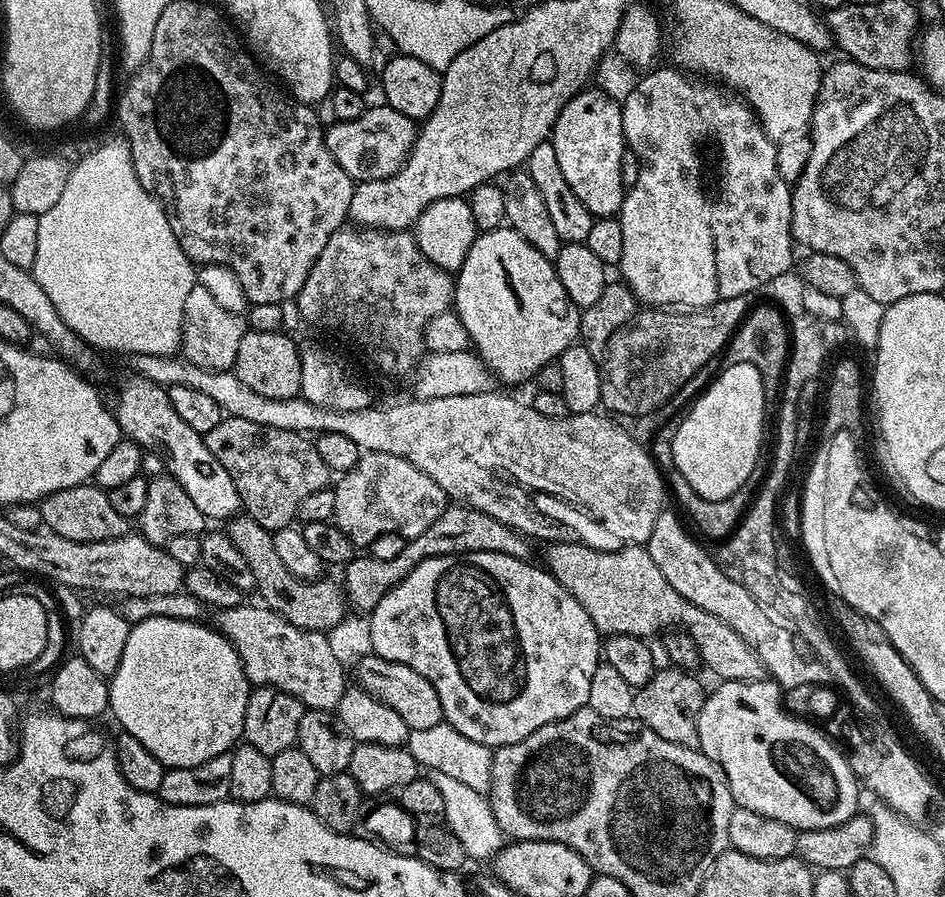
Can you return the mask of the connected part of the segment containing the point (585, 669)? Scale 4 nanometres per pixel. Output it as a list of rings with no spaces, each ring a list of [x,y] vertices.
[[[466,553],[457,556],[430,557],[416,565],[404,578],[397,582],[393,588],[378,602],[375,609],[370,613],[370,638],[372,639],[372,652],[377,656],[386,658],[390,662],[402,662],[402,666],[410,666],[410,670],[418,670],[418,674],[422,674],[422,678],[426,678],[426,682],[430,682],[430,686],[434,686],[434,690],[438,690],[438,700],[442,702],[442,710],[444,711],[444,720],[451,728],[458,730],[458,734],[466,734],[466,738],[470,738],[473,742],[485,744],[490,749],[498,749],[507,744],[514,742],[522,742],[522,738],[526,738],[530,734],[534,734],[534,730],[538,730],[542,726],[546,726],[550,722],[558,722],[562,718],[566,718],[570,714],[574,714],[579,708],[585,707],[590,698],[590,678],[594,678],[594,670],[602,663],[602,634],[594,626],[594,622],[590,622],[590,614],[586,614],[586,610],[582,610],[582,606],[578,603],[578,598],[574,598],[574,594],[570,594],[570,590],[566,590],[566,586],[562,586],[552,575],[548,573],[548,569],[539,563],[532,564],[527,559],[518,557],[508,557],[504,553]]]

